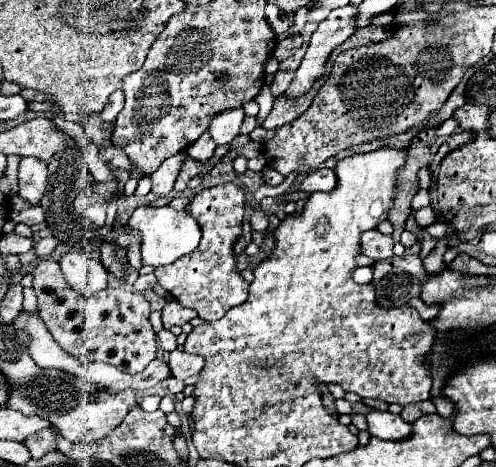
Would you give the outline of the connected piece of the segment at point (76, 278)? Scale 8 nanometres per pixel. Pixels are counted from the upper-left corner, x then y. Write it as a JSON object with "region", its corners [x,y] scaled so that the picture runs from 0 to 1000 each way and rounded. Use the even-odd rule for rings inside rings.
{"region":[[[135,542],[119,559],[135,606],[163,632],[183,636],[216,615],[216,576],[204,559],[179,555],[171,542]]]}

